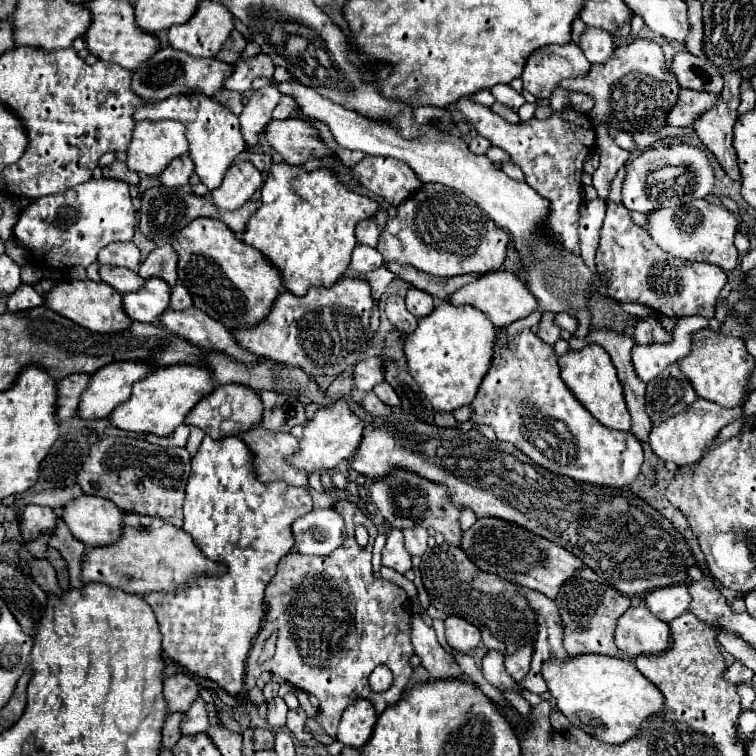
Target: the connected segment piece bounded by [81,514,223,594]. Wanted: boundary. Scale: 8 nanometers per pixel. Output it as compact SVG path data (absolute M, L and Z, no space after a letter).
M125 514L125 534L117 546L91 548L83 554L81 580L103 582L113 588L121 588L133 594L145 594L155 590L177 590L185 582L199 574L217 574L223 568L209 562L201 550L193 544L193 538L181 528L153 516Z

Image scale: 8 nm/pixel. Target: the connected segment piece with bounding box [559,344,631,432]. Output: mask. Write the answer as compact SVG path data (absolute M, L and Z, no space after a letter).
M591 344L585 346L579 352L565 352L559 356L559 368L561 368L561 378L569 386L569 390L575 394L575 398L607 428L613 430L629 430L631 428L631 416L625 404L623 388L617 378L617 370L609 358L609 354L599 346Z

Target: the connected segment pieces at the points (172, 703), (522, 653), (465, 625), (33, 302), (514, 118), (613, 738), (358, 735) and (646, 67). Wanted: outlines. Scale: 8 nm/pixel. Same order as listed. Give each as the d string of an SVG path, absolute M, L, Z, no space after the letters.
M175 674L173 678L165 678L163 696L169 706L169 714L185 712L197 700L197 682L185 674Z
M527 644L521 650L517 650L515 654L505 656L505 670L509 672L509 676L513 680L519 682L527 674L529 664L531 664L531 654L533 654L533 644Z
M449 616L445 620L445 636L449 646L457 652L469 652L481 642L481 632L459 616Z
M21 284L9 298L7 298L7 312L21 312L43 304L43 296L29 284Z
M495 102L495 104L491 106L491 110L493 110L495 114L499 114L503 120L507 120L507 122L511 122L511 124L519 124L519 116L517 116L517 112L515 112L513 108L501 106L499 102Z
M603 654L567 656L565 660L549 658L543 664L543 680L555 698L559 712L577 728L607 744L621 744L637 734L639 724L663 708L659 688L651 684L631 660Z
M355 700L351 706L345 708L335 738L345 746L359 748L365 742L369 742L375 720L377 720L377 714L373 704L369 700Z
M637 38L627 46L617 46L613 58L601 66L591 66L585 78L567 78L559 88L569 92L585 92L595 98L595 108L591 110L591 120L595 126L605 122L613 130L643 130L665 126L667 112L677 102L679 84L675 76L665 68L663 50L657 42L647 38Z

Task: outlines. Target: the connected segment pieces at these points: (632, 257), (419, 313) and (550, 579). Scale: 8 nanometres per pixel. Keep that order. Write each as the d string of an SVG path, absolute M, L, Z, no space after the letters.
M607 200L607 214L601 226L597 248L597 272L605 276L605 296L621 302L639 302L669 318L703 316L715 318L715 300L727 284L727 274L713 264L687 262L665 254L649 234L637 226L623 204Z
M409 288L407 290L407 296L405 296L405 302L407 302L407 310L411 314L415 314L417 318L423 318L427 314L433 312L433 298L429 294L425 294L423 290L417 290L417 288Z
M497 518L477 520L467 532L463 532L461 548L465 550L467 558L473 564L477 564L481 570L493 572L505 580L517 582L523 588L537 590L545 594L547 598L555 598L563 582L569 580L583 566L583 562L575 558L571 552L567 552L565 548L537 534L531 534L529 530L521 526L515 526L511 522L497 520Z

